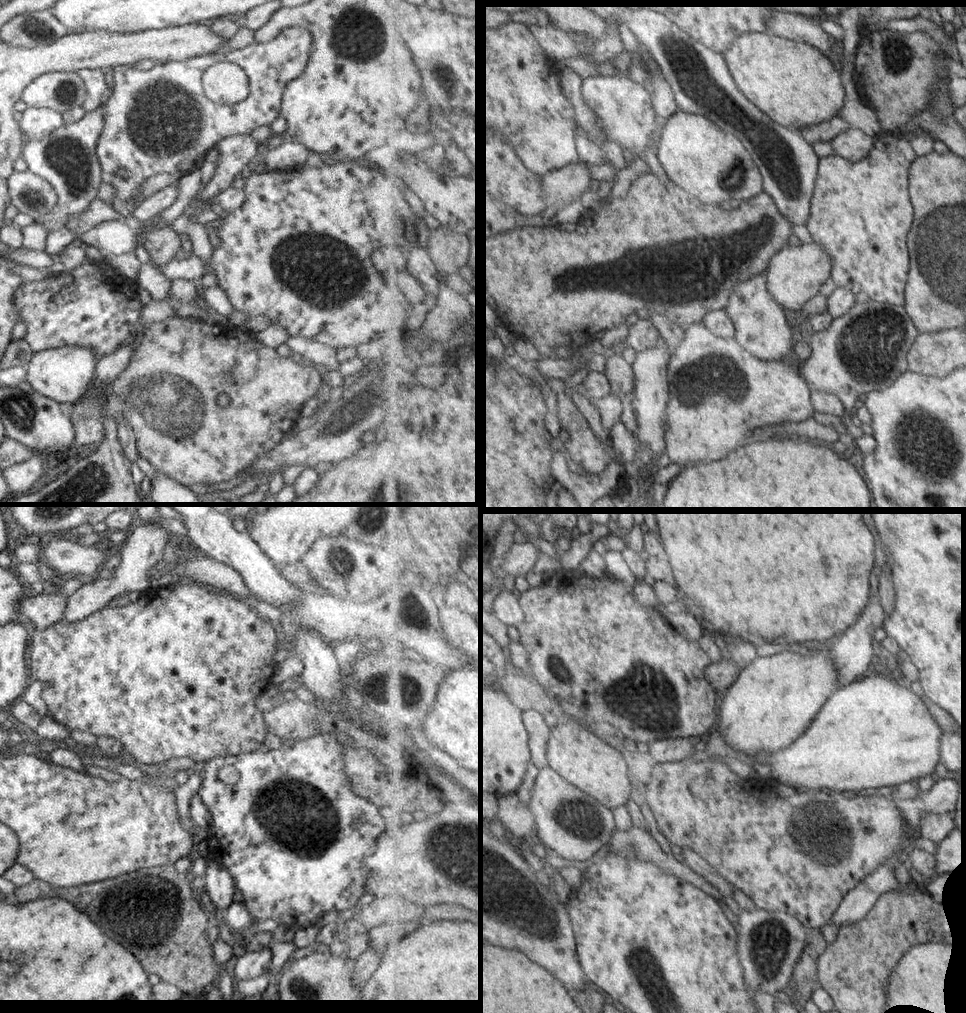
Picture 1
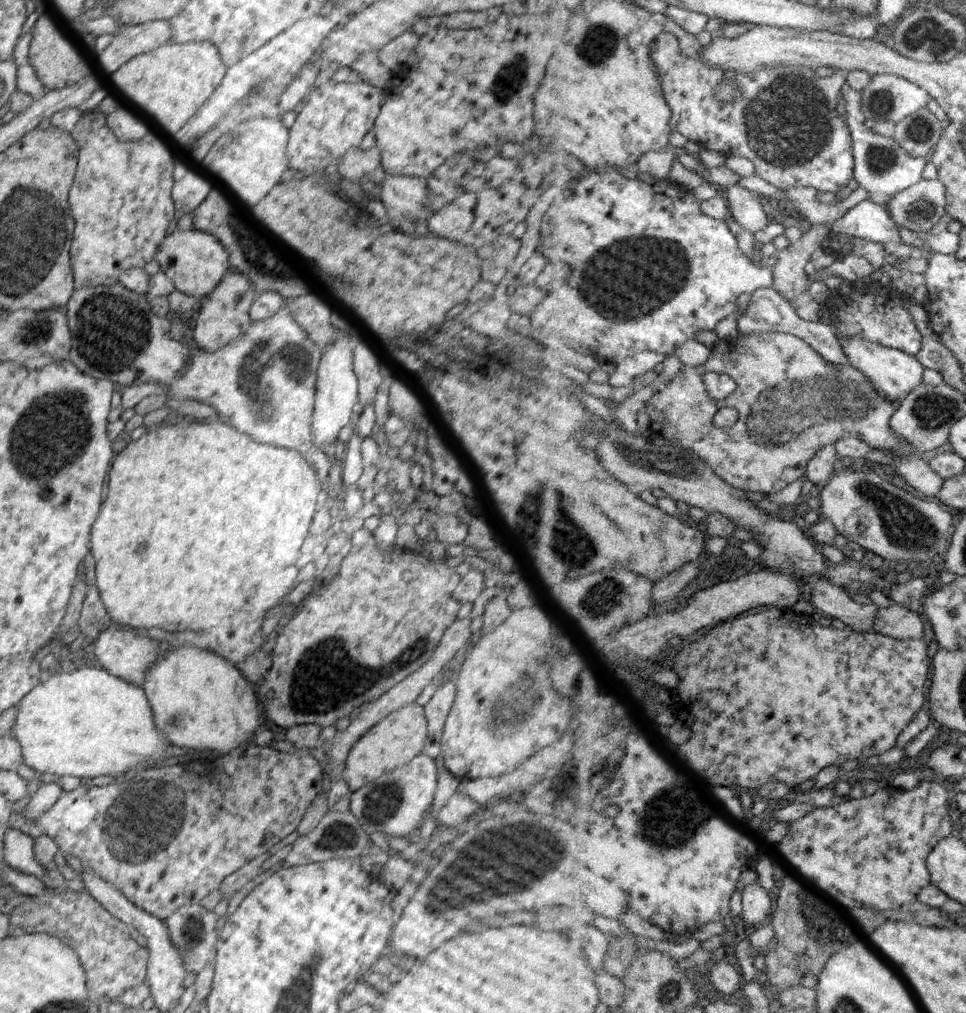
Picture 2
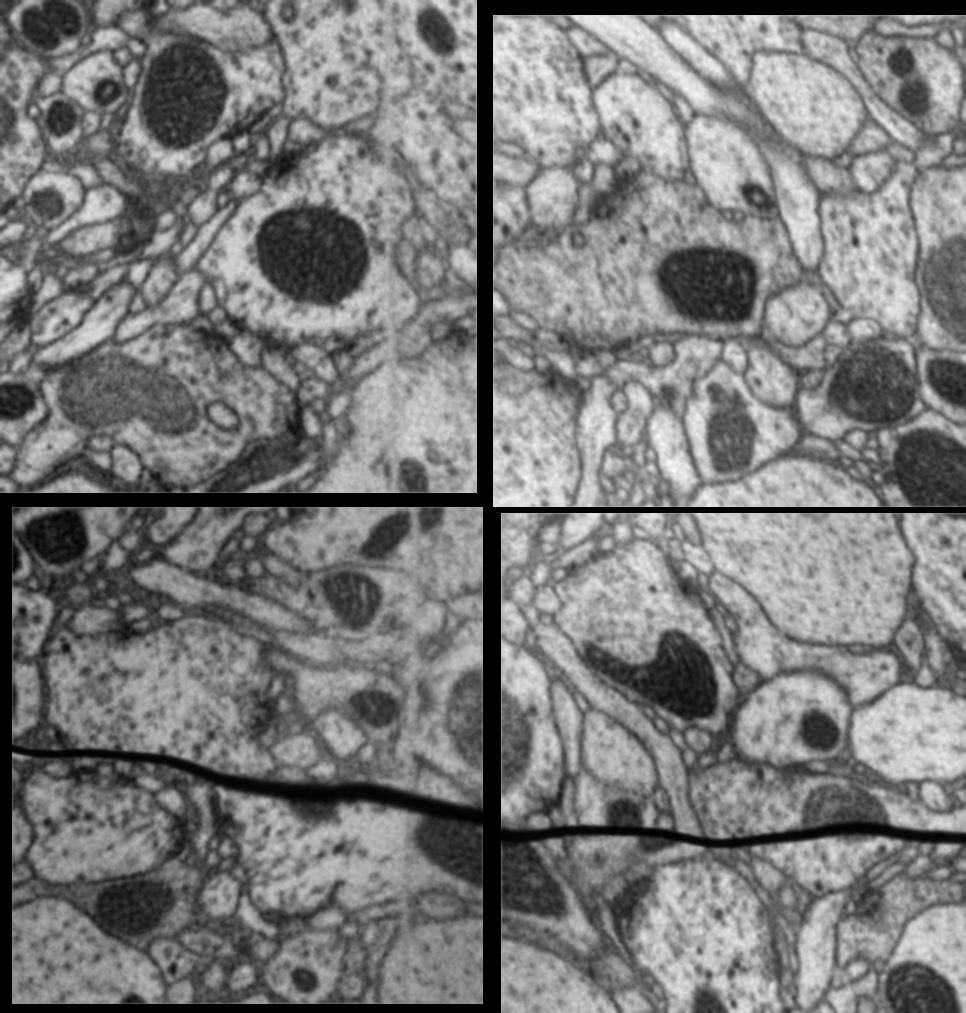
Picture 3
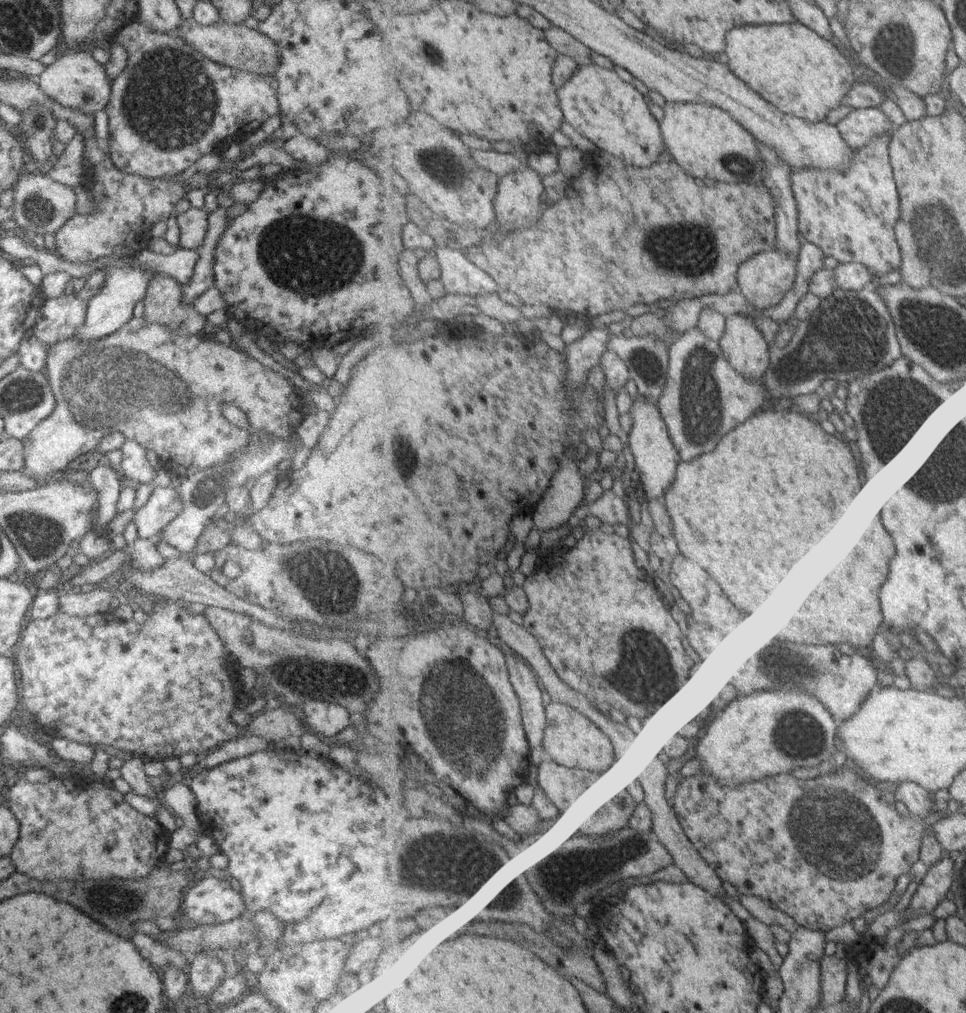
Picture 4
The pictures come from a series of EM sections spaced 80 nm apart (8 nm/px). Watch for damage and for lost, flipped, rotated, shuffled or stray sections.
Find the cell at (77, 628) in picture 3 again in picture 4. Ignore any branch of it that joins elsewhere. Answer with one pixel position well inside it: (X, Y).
(96, 602)

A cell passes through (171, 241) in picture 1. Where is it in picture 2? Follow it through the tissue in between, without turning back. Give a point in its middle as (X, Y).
(789, 276)

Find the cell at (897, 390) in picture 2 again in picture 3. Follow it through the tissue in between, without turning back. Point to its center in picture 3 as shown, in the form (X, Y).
(98, 325)

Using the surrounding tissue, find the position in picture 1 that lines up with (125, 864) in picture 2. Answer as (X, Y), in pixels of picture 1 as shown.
(839, 874)

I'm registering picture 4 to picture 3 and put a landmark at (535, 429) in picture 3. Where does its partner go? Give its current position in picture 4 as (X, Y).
(511, 401)

